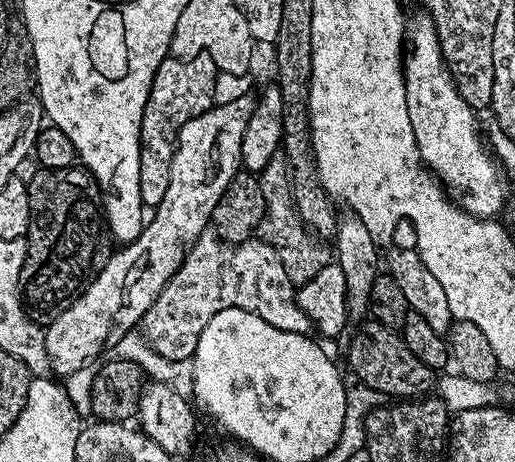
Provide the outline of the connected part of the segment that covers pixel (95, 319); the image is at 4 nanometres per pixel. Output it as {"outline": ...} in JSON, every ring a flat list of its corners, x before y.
{"outline":[[248,91,240,95,240,99,232,99,223,105,214,104,208,111,196,115,196,119,188,119,188,123,180,127,178,142,174,145,172,155,172,171,168,175,167,193,153,208,154,215,151,219,149,216,140,235,134,241,117,248,96,279,57,312,60,314,50,325,47,324,45,347,48,348,50,368,55,376,65,377,93,364,104,355,102,353,111,352,124,335,133,332,141,324,143,316,152,307,172,275,176,275,177,269,181,267,187,249,207,232,216,211,216,203,220,203,220,195,224,195,228,183,232,183,232,179,243,168,241,143,244,140,244,131,248,128,248,121,252,119,255,102,255,94]]}

